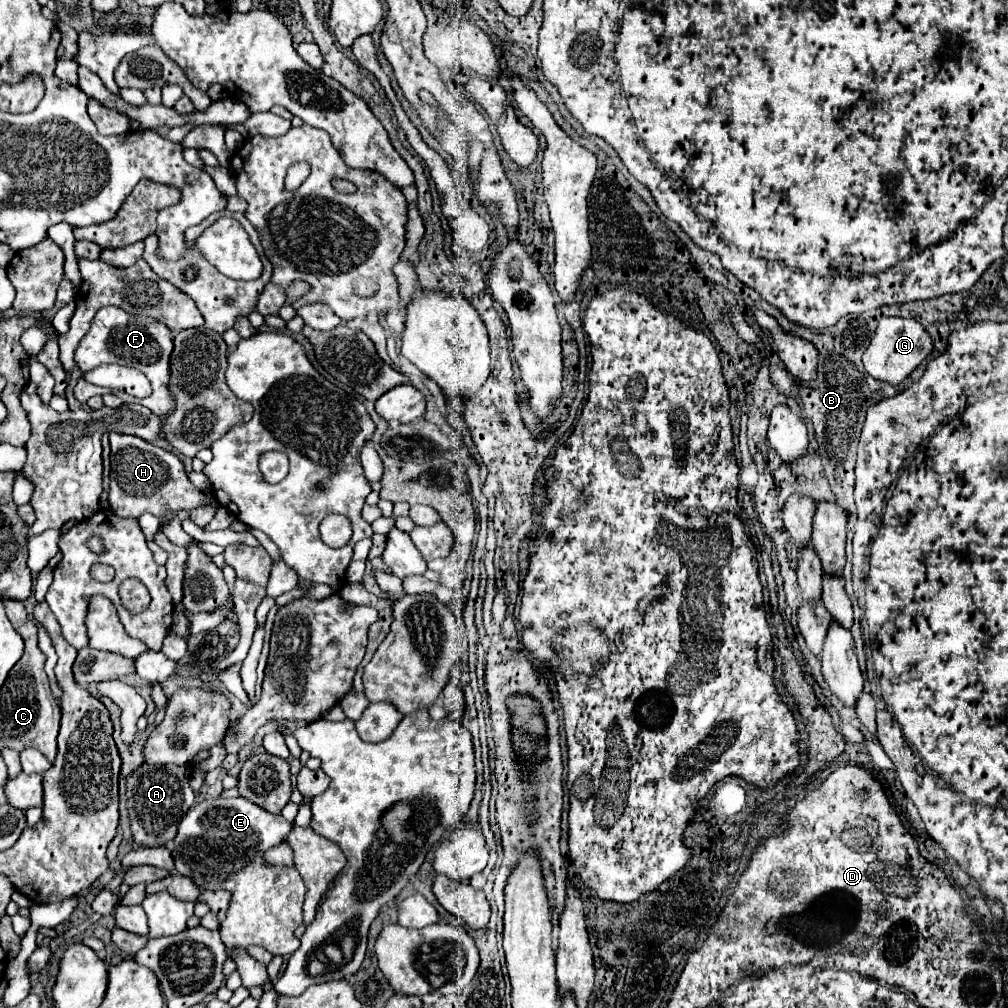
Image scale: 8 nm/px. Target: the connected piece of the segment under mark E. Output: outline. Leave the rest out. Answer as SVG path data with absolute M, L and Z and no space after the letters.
M212 798L202 800L196 806L192 806L184 818L178 824L178 834L174 838L174 862L176 872L190 876L200 888L206 890L230 890L232 902L228 908L226 920L220 924L220 938L226 944L226 950L232 952L236 948L246 950L248 946L262 946L274 956L286 956L292 954L298 948L298 938L294 936L294 930L302 924L302 904L306 886L296 872L296 868L280 868L280 866L266 866L262 862L264 850L268 850L274 844L280 844L286 834L292 830L292 824L286 822L282 816L272 816L264 808L248 802L246 798Z

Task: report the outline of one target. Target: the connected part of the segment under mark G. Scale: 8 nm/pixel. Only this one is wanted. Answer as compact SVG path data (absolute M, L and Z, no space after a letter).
M880 318L878 328L872 336L872 342L868 350L864 352L864 368L866 372L882 382L890 384L900 384L928 354L932 352L932 340L928 332L916 322L916 320L906 320L906 318Z

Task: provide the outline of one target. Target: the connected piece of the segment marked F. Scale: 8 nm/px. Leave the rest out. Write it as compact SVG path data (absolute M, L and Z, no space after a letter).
M104 306L96 312L90 332L82 338L82 342L76 350L76 364L82 372L88 372L90 368L96 368L100 364L126 364L126 366L140 370L152 384L152 396L148 396L148 400L138 400L134 396L126 396L126 393L120 393L118 396L124 402L144 404L146 408L152 410L152 414L156 414L160 418L160 424L164 426L166 416L170 412L174 412L174 408L176 408L174 396L168 392L170 354L174 348L172 338L174 338L172 330L158 320L150 320L148 316L130 314L116 306Z

